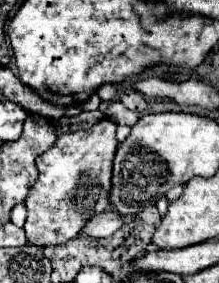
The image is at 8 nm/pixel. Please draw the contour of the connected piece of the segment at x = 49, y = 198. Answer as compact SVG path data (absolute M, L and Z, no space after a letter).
M105 117L91 129L79 129L73 133L63 133L57 141L37 157L39 179L25 199L27 221L25 233L31 245L61 245L75 239L85 223L111 207L111 175L113 157L117 151L115 121Z

